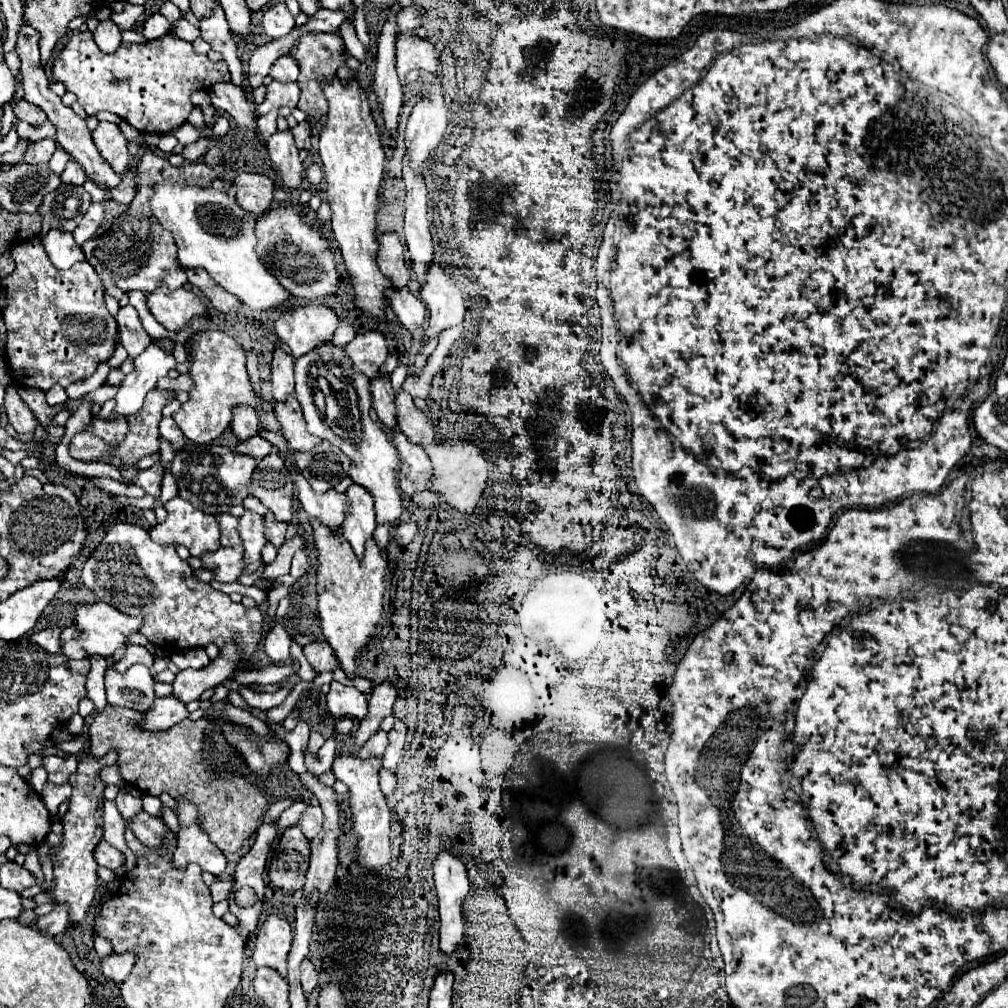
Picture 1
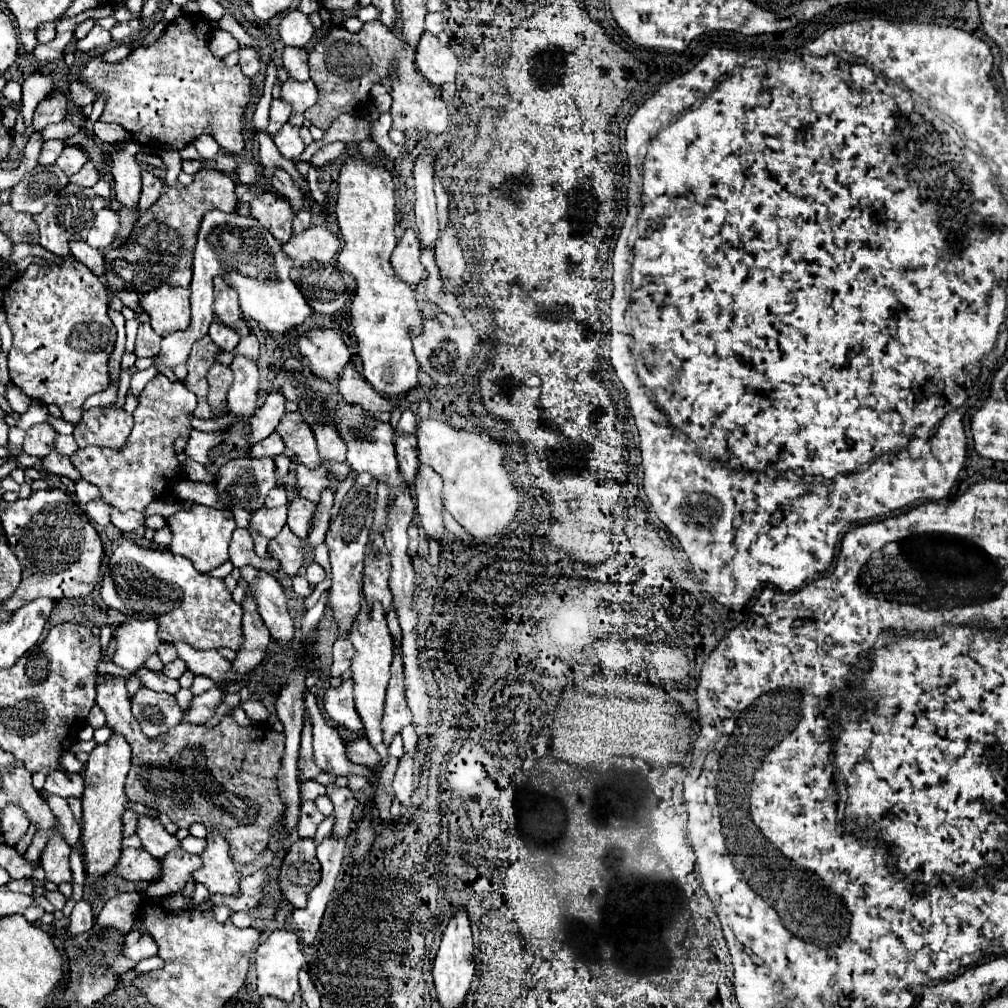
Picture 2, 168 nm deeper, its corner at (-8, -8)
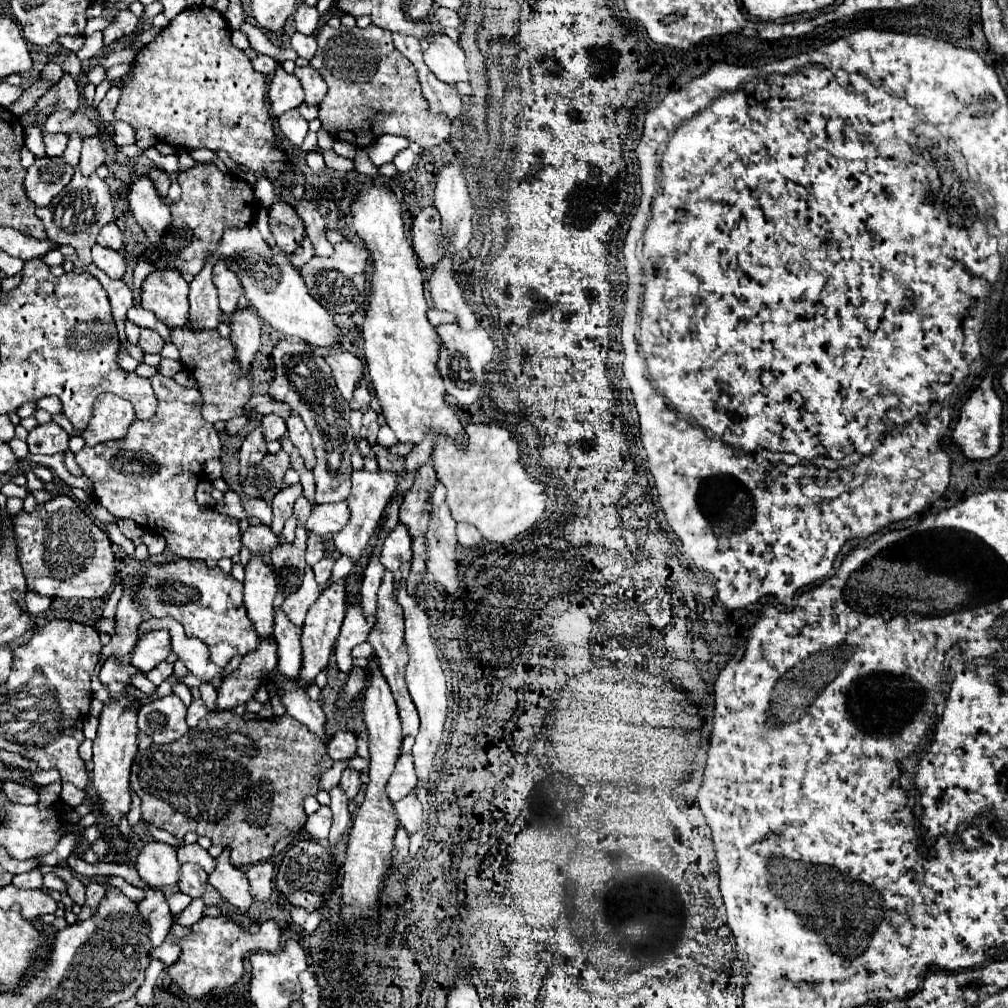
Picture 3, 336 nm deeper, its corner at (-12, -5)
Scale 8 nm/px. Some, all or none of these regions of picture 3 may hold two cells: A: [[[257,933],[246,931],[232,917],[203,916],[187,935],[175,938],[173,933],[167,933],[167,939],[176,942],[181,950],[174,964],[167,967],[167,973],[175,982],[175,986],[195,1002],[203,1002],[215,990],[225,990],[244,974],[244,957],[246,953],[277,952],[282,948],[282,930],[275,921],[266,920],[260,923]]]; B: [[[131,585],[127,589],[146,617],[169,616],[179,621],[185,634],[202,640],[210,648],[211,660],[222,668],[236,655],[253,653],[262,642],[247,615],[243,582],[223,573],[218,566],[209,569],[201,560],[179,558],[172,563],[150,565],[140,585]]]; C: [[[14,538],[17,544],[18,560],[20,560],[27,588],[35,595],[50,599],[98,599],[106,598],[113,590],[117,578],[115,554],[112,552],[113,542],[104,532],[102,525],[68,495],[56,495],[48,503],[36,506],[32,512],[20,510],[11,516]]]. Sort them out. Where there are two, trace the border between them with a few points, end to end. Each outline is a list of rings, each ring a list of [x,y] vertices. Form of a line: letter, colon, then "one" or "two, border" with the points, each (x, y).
A: one
B: one
C: one

